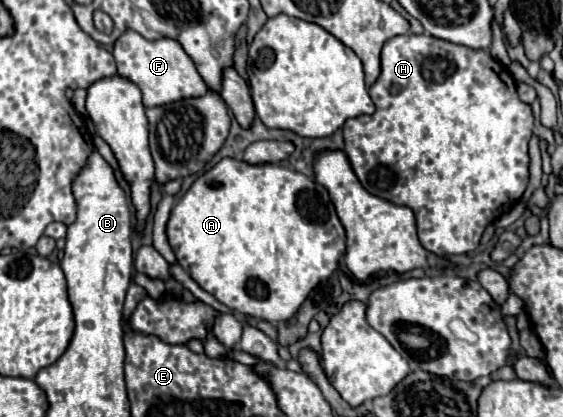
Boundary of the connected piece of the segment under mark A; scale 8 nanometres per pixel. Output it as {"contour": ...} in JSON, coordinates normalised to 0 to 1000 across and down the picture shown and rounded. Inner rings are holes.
{"contour":[[[394,379],[341,441],[309,494],[295,556],[316,633],[359,695],[409,743],[480,777],[515,767],[547,705],[600,647],[604,619],[615,609],[615,556],[575,446],[519,403],[490,393],[448,398],[416,379]]]}

